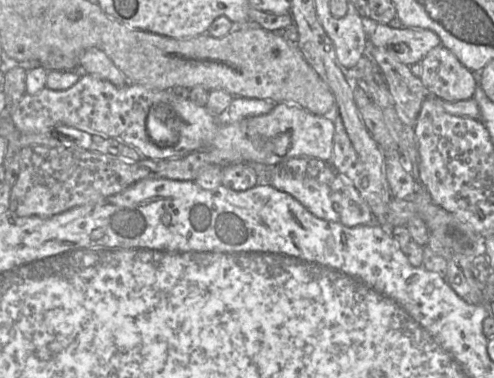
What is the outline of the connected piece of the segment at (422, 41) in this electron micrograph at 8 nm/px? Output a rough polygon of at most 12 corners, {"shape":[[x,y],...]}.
{"shape":[[373,24],[369,48],[408,66],[441,45],[428,29]]}

